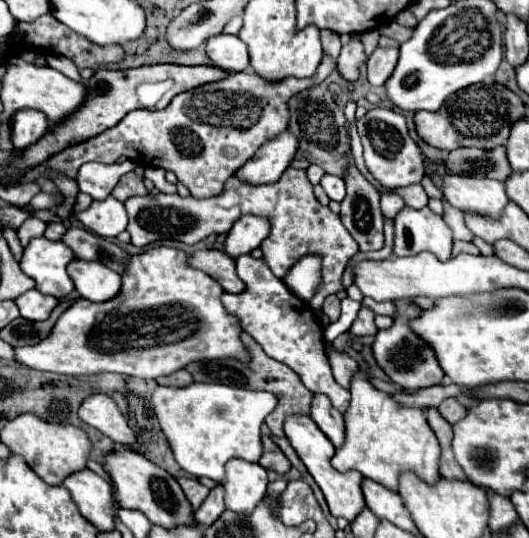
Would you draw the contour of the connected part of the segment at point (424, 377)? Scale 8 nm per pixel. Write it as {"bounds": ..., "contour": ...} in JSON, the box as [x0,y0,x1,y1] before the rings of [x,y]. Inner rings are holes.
{"bounds":[372,300,444,388],"contour":[[[396,300],[396,308],[398,308],[398,316],[394,318],[394,326],[388,330],[380,330],[372,344],[376,362],[390,376],[390,380],[402,388],[428,388],[440,384],[444,372],[438,366],[434,352],[408,326],[408,322],[420,312],[420,308],[408,300]]]}

